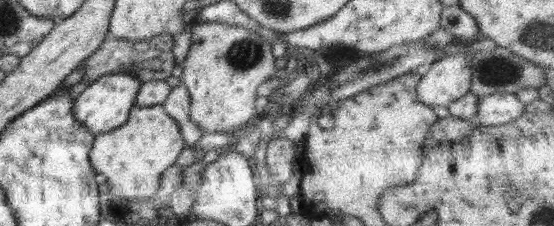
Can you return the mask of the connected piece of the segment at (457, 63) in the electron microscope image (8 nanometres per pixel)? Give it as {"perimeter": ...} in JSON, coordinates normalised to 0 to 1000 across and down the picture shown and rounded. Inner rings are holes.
{"perimeter":[[[845,212],[818,248],[798,248],[760,336],[753,442],[769,469],[809,473],[850,389]]]}

